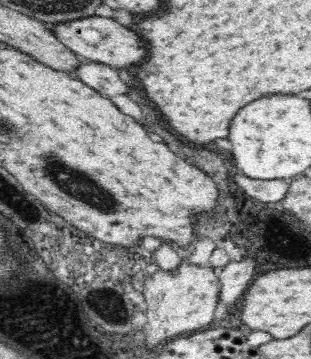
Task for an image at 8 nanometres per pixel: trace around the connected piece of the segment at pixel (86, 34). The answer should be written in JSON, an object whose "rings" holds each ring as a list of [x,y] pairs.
{"rings":[[[88,16],[80,20],[51,25],[53,35],[82,61],[107,64],[112,68],[124,71],[127,67],[141,63],[148,56],[144,42],[138,38],[138,34],[110,18]]]}

